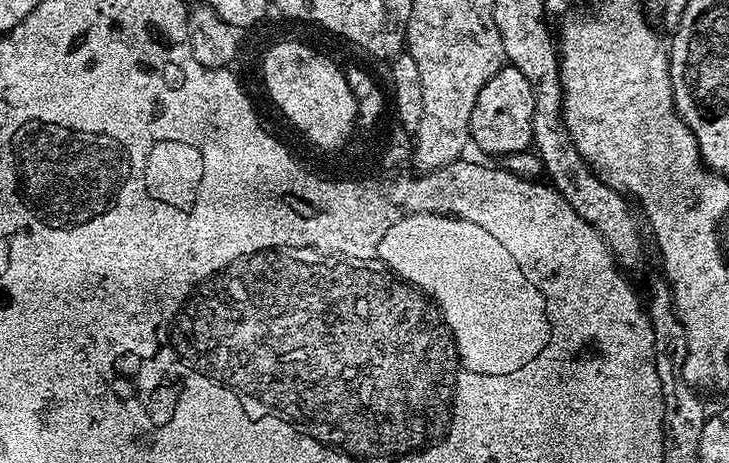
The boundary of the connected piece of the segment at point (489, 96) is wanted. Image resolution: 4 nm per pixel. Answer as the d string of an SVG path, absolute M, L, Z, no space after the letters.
M505 66L478 90L478 102L474 102L474 114L470 114L471 140L492 155L508 155L529 151L532 144L532 115L534 114L534 90L522 74L522 70Z

